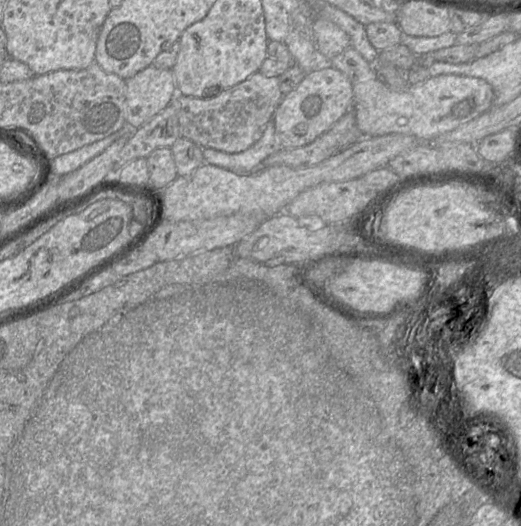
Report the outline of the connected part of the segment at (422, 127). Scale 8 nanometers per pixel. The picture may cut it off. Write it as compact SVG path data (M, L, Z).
M353 47L347 48L342 53L332 58L329 62L323 62L323 63L328 63L333 68L345 74L347 78L350 80L352 84L352 89L353 89L352 110L355 115L356 125L363 136L381 136L381 135L389 134L389 133L405 133L405 134L412 134L416 136L417 138L419 138L419 140L435 140L438 138L438 136L442 135L443 133L447 131L451 131L455 129L456 127L458 127L459 125L476 118L480 114L487 111L493 105L493 88L487 81L485 81L482 78L456 75L456 74L441 74L438 76L431 76L424 82L409 84L409 86L406 89L393 90L379 79L376 73L375 67L372 64L370 64L368 61L366 61L361 56L361 54L357 50L355 50Z

